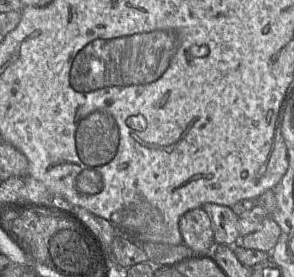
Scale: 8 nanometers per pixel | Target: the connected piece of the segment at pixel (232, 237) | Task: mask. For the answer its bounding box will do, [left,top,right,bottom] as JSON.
[202,203,241,246]

